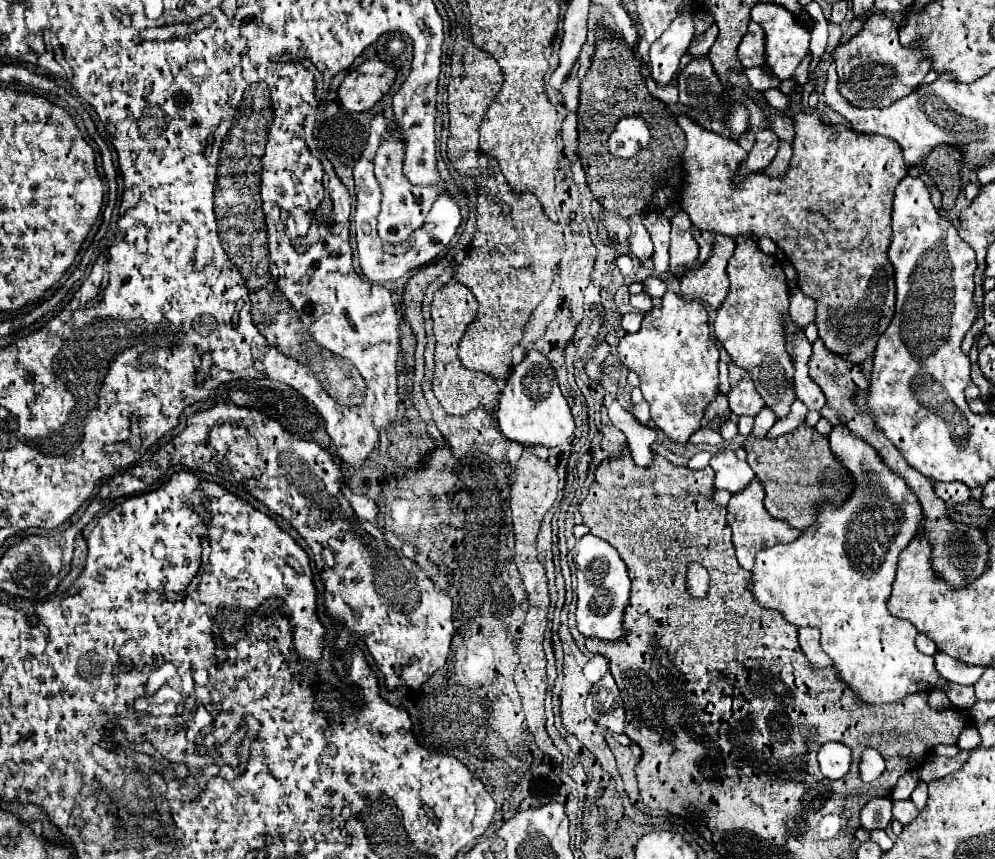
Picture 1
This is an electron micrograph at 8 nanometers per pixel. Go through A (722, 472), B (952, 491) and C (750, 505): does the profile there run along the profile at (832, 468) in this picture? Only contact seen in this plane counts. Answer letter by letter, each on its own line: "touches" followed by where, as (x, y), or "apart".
A: touches (751, 467)
B: apart
C: touches (770, 513)

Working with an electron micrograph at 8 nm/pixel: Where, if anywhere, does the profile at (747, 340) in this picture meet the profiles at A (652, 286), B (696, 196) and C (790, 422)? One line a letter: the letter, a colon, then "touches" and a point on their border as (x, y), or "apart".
A: apart
B: touches (746, 234)
C: touches (788, 410)

